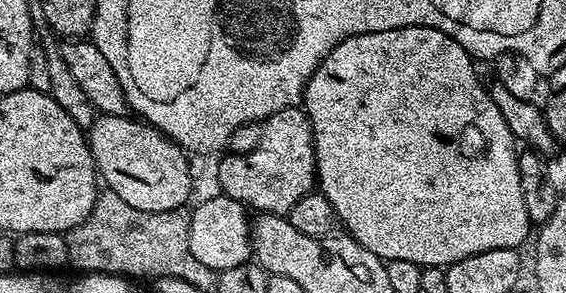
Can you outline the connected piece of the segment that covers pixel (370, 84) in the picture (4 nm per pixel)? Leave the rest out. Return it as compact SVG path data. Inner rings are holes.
M415 25L414 27L402 27L394 31L378 31L377 33L359 33L356 37L346 39L342 43L338 43L338 47L334 47L328 52L326 60L320 64L314 71L314 75L308 80L308 85L304 88L302 98L302 108L308 114L308 118L312 120L312 130L316 135L316 173L318 176L319 192L324 194L326 199L330 199L330 203L334 203L334 211L338 211L343 228L347 230L351 237L362 247L366 247L374 255L378 255L385 262L394 259L406 259L410 263L418 266L438 265L447 267L461 261L464 257L469 257L475 253L482 251L490 251L491 249L516 249L528 237L528 225L530 226L530 218L526 211L526 199L522 191L523 176L520 171L520 158L518 156L518 142L513 137L510 127L506 127L506 119L502 119L502 111L498 111L498 107L494 103L489 86L480 82L480 77L476 74L477 62L471 53L467 53L464 48L456 42L450 35L446 35L441 29L431 29L430 27L422 27Z

